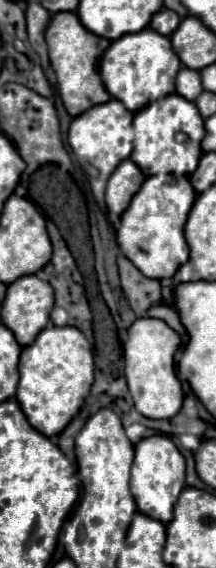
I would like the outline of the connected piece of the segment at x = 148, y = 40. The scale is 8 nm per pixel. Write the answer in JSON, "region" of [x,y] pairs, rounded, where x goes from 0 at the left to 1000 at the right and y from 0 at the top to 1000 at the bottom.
{"region":[[[671,49],[644,60],[579,60],[495,85],[458,111],[458,127],[495,162],[560,176],[588,194],[634,197],[681,183],[810,162],[810,130],[838,123],[838,109],[792,85],[792,70],[736,56]]]}

